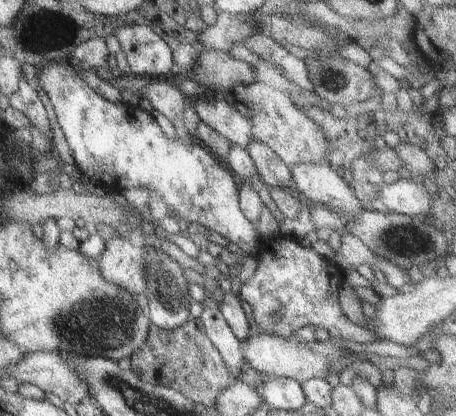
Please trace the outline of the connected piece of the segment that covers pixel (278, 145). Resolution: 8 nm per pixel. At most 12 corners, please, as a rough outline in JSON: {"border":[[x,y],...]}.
{"border":[[264,82],[219,97],[284,164],[325,161],[322,128]]}

